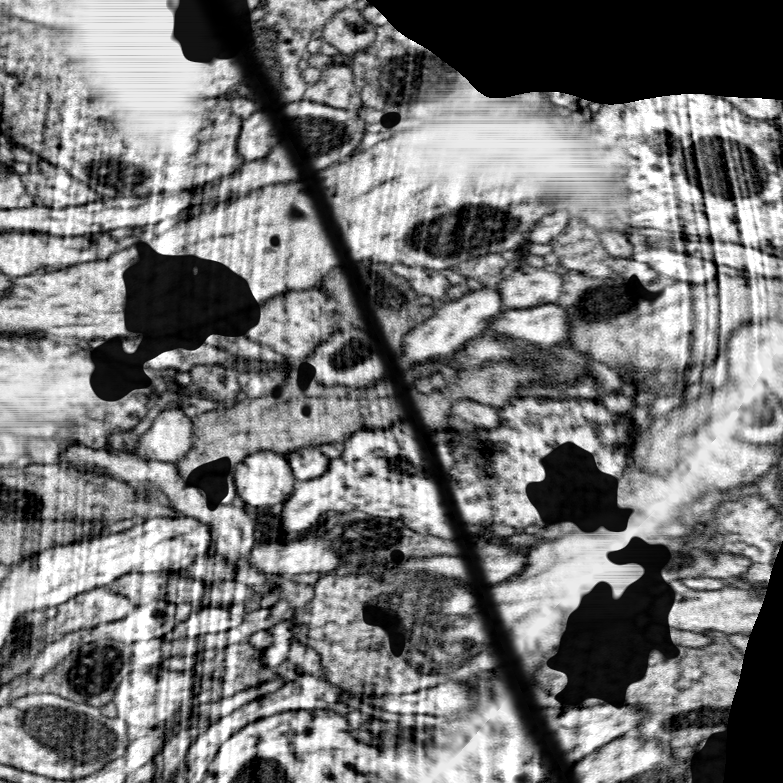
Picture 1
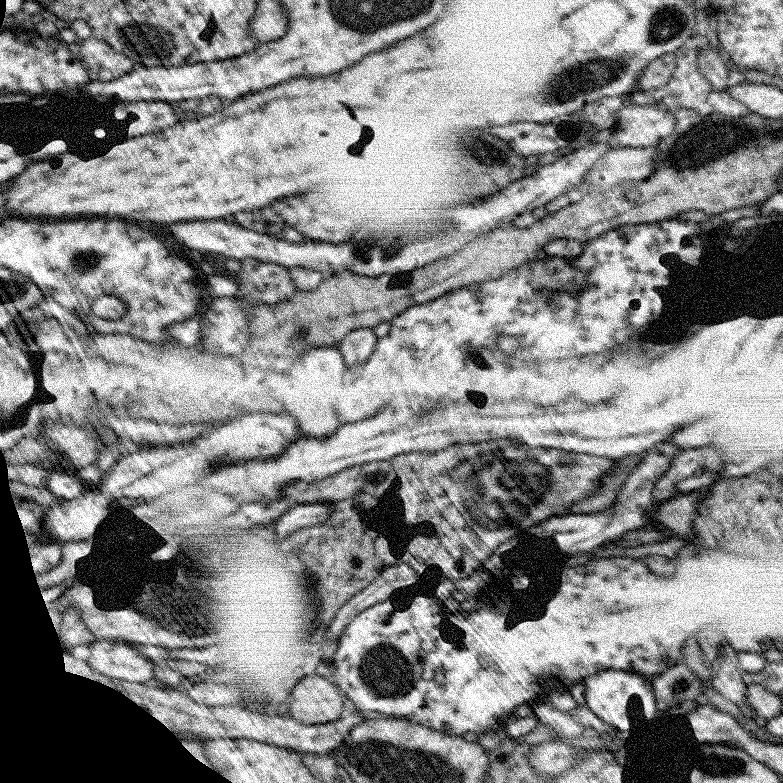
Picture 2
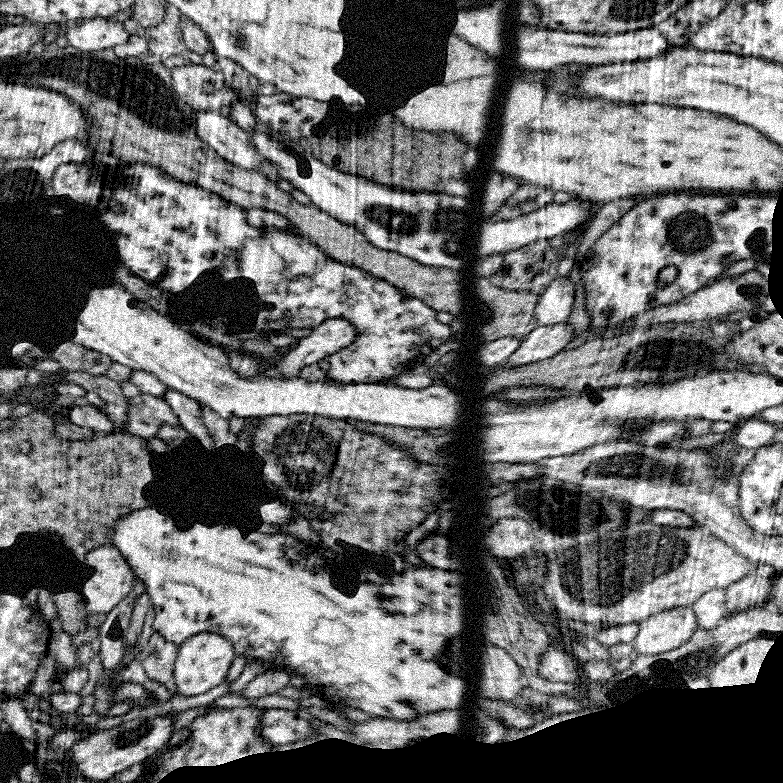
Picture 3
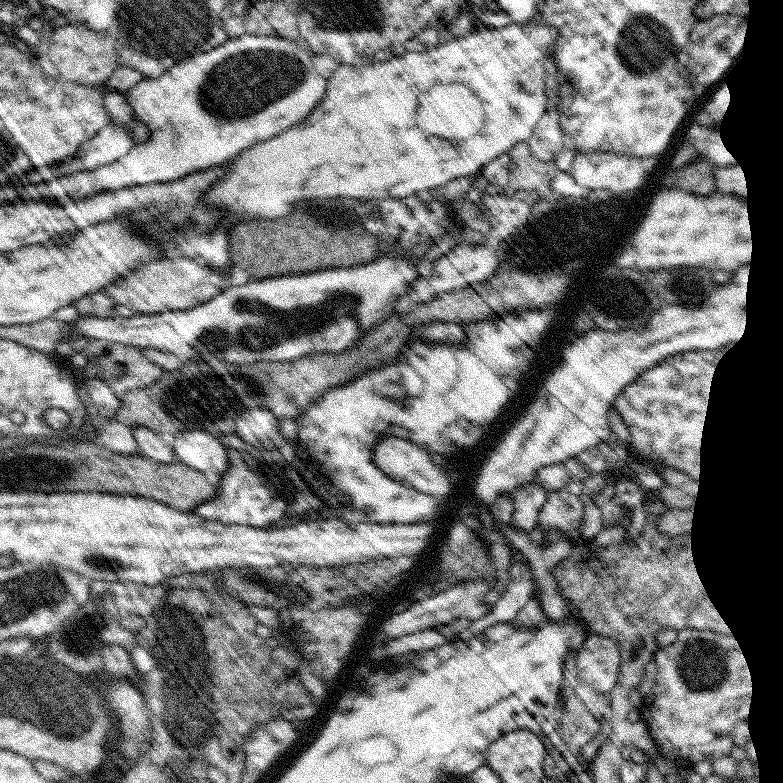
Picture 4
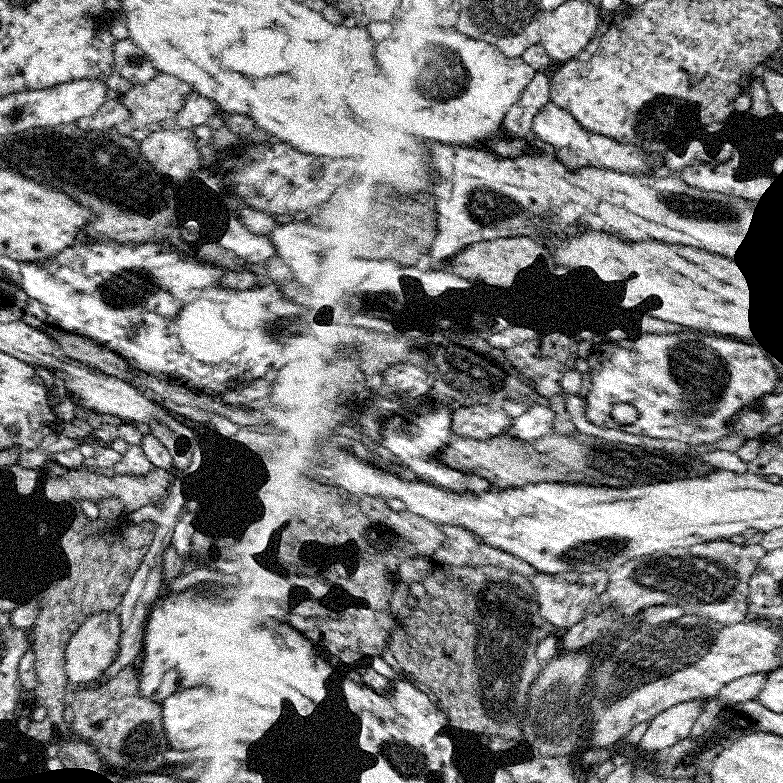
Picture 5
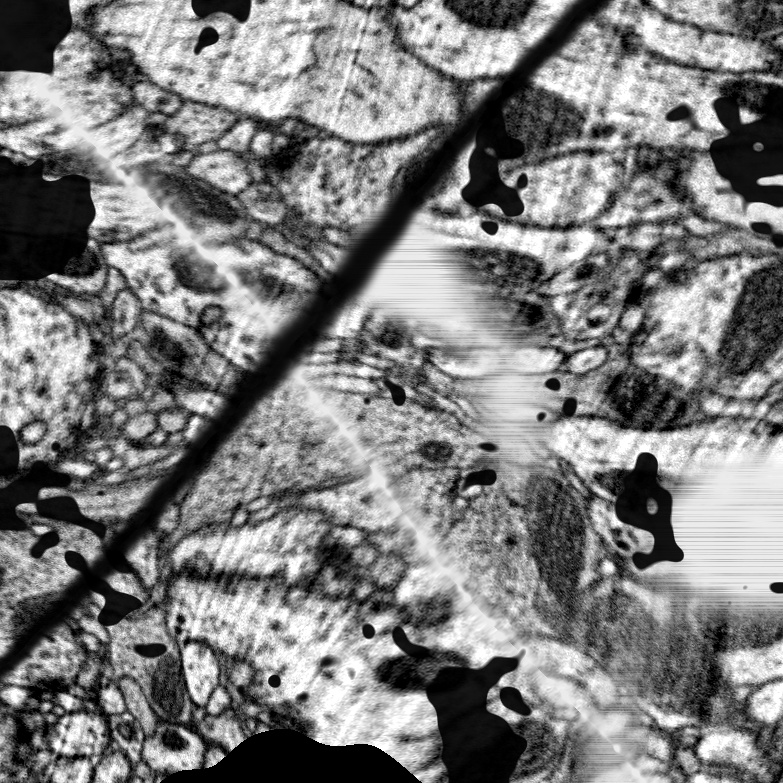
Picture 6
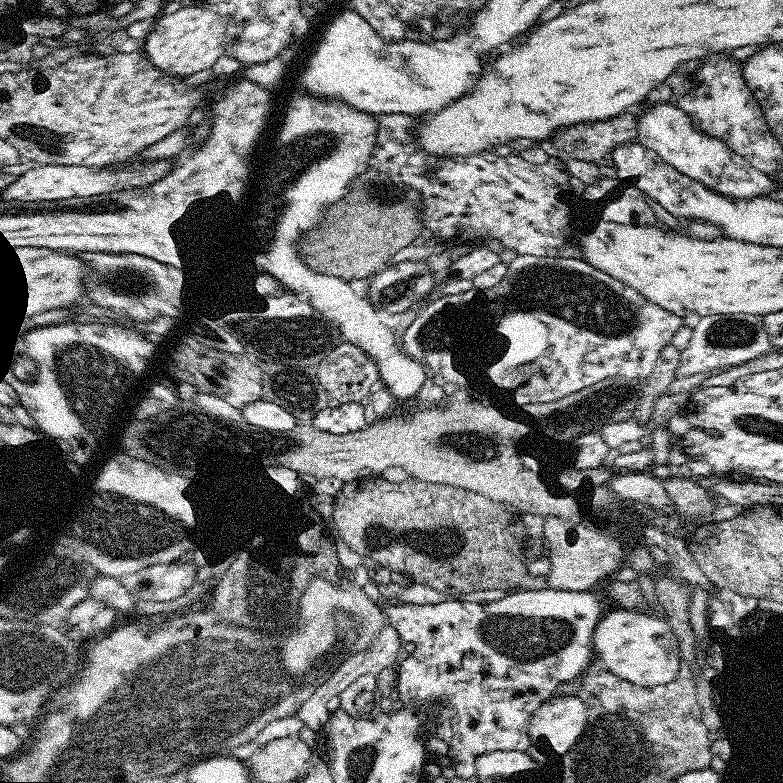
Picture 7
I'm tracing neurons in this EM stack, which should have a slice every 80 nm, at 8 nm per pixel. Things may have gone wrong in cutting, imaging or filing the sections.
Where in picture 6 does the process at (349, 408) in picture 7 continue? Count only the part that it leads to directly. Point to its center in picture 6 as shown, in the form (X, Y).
(457, 362)

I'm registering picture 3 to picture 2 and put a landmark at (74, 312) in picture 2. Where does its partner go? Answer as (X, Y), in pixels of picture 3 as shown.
(701, 278)

